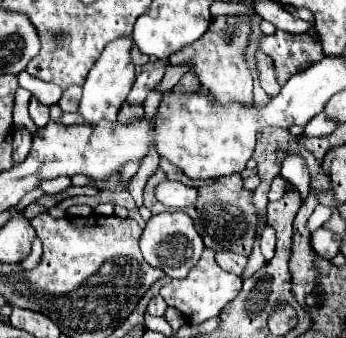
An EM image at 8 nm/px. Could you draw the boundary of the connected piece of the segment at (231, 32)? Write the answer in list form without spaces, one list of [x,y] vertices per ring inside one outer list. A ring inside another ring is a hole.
[[[216,17],[210,29],[206,31],[206,35],[198,39],[196,43],[176,51],[170,57],[170,63],[192,65],[192,71],[198,75],[200,83],[208,87],[222,105],[224,103],[250,105],[252,103],[252,73],[244,61],[244,49],[246,49],[248,37],[250,37],[250,25],[244,17],[226,17],[226,21],[222,21],[222,17]]]

